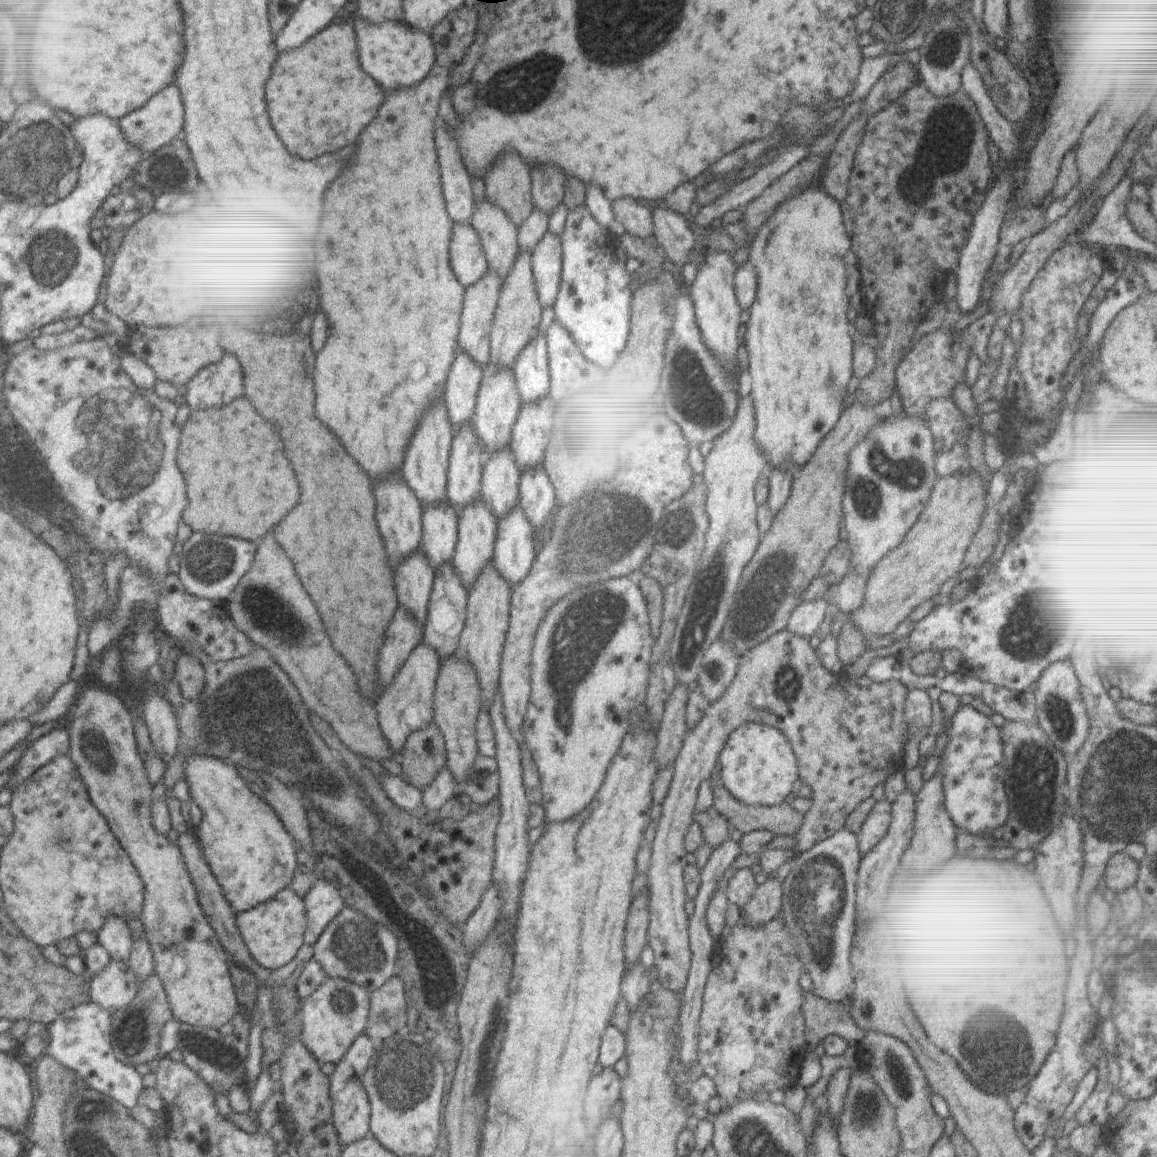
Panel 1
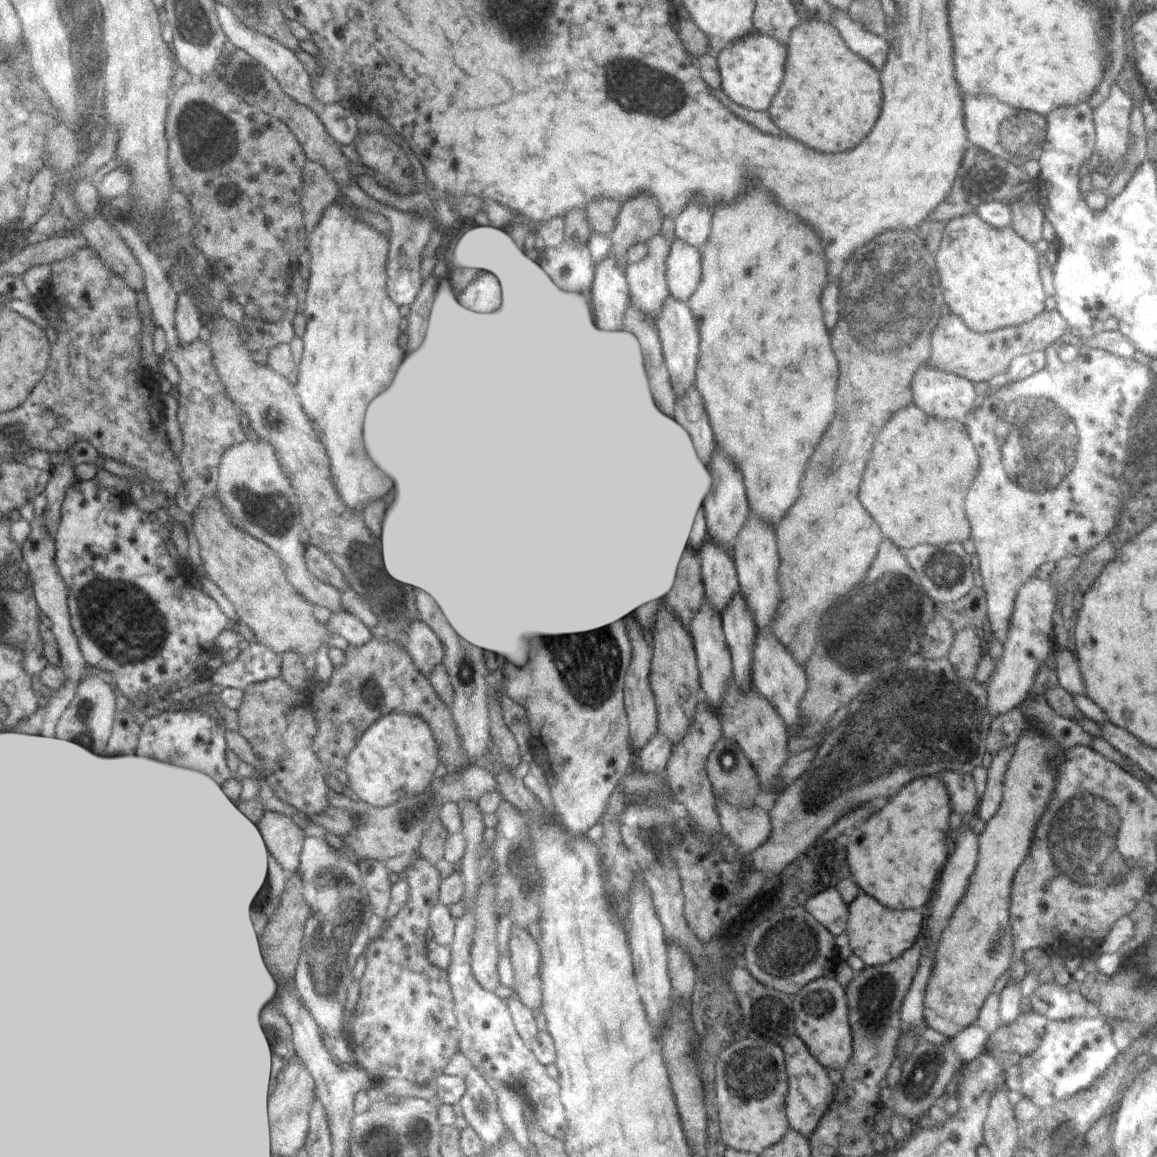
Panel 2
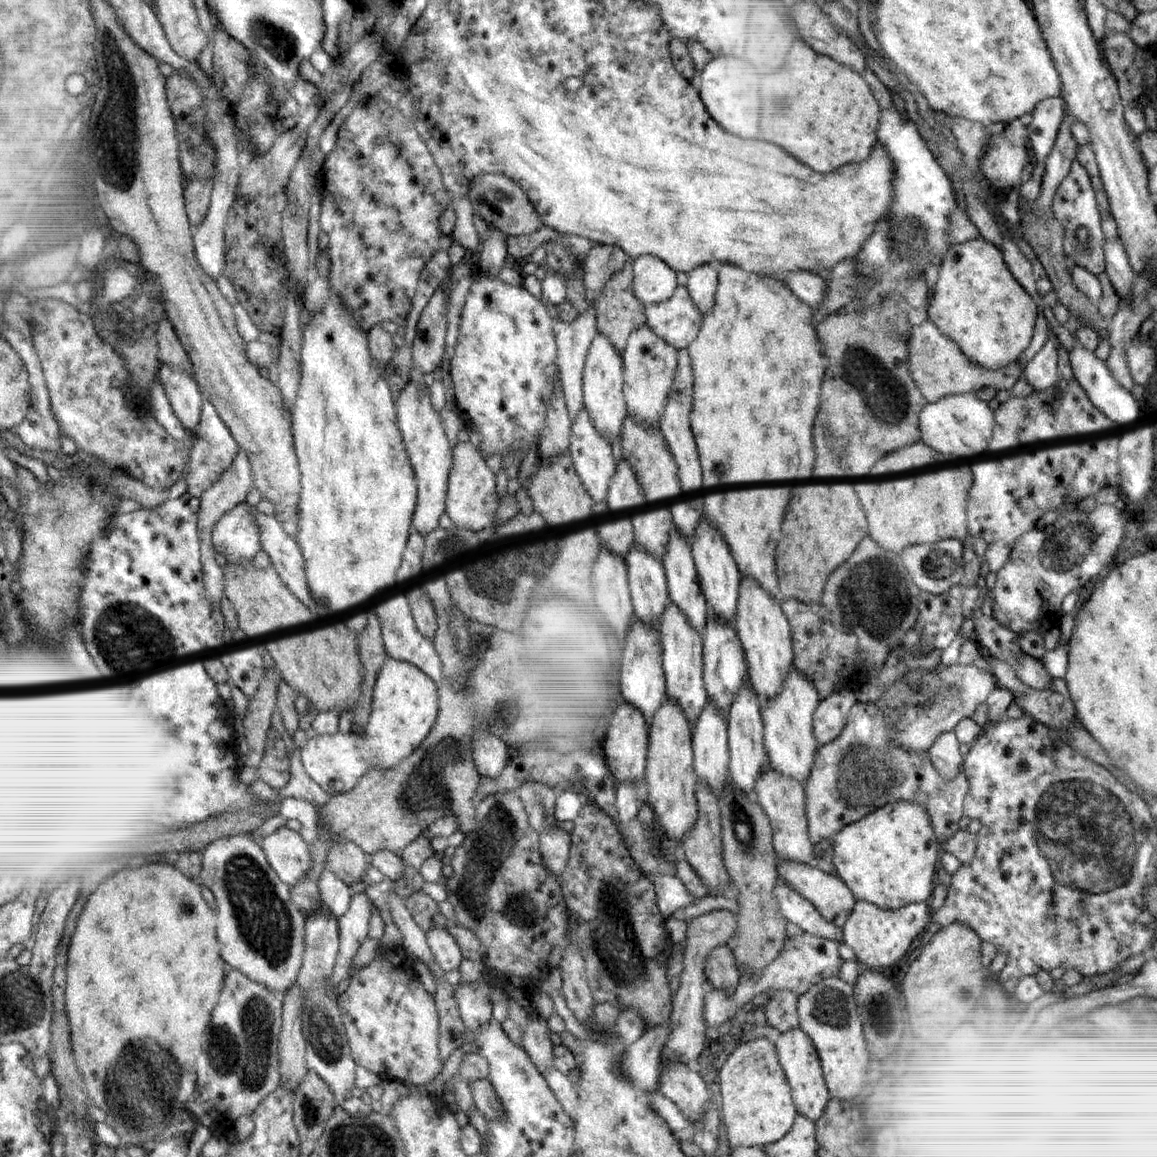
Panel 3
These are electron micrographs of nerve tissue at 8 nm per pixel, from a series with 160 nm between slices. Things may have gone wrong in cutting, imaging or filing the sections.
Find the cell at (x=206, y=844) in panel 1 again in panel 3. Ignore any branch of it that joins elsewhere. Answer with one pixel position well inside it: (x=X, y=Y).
(x=888, y=859)

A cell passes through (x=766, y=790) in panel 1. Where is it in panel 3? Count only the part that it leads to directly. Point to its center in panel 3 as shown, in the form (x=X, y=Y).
(x=403, y=702)

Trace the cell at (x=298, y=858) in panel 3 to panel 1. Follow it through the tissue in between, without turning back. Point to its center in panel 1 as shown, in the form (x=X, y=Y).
(x=877, y=824)

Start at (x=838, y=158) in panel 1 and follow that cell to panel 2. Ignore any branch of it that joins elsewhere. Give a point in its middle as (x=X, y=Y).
(x=319, y=190)

